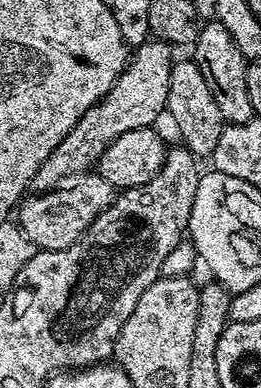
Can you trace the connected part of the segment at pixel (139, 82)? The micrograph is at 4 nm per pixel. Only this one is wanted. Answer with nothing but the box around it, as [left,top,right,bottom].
[31,38,174,192]

